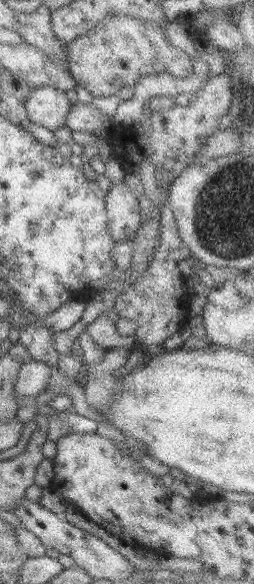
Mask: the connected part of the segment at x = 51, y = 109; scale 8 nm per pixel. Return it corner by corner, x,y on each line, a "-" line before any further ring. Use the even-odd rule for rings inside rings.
50,86
32,88
24,102
29,122
40,124
50,131
64,126
70,106
65,92

